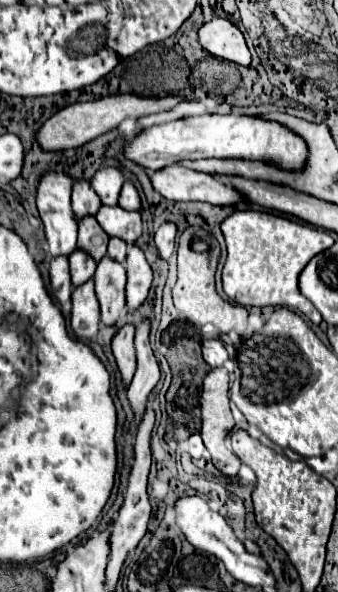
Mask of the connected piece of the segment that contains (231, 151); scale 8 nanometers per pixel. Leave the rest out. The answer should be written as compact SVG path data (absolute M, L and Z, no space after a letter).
M198 115L184 117L168 123L158 123L142 129L138 135L124 143L124 157L144 167L146 173L174 165L182 159L208 159L208 157L236 157L236 159L262 159L278 163L278 167L298 169L306 163L306 143L286 131L286 127L246 115Z

